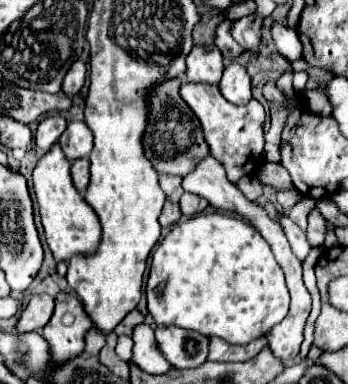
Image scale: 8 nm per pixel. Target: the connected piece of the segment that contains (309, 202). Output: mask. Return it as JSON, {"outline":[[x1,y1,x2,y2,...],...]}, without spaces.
{"outline":[[299,197,299,201,293,205,293,209,287,213,301,229,307,229,307,219,311,211,317,209,317,199,313,197]]}

